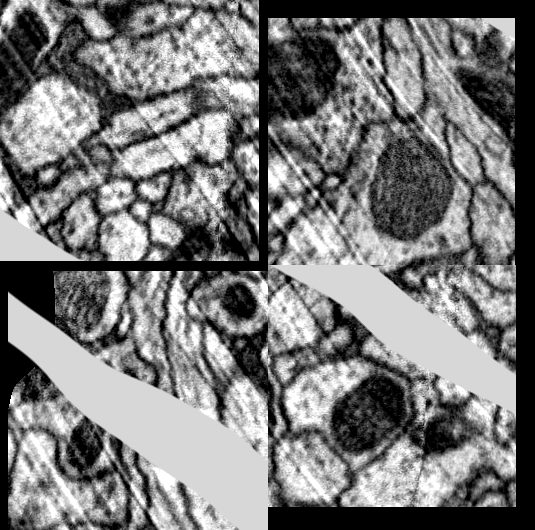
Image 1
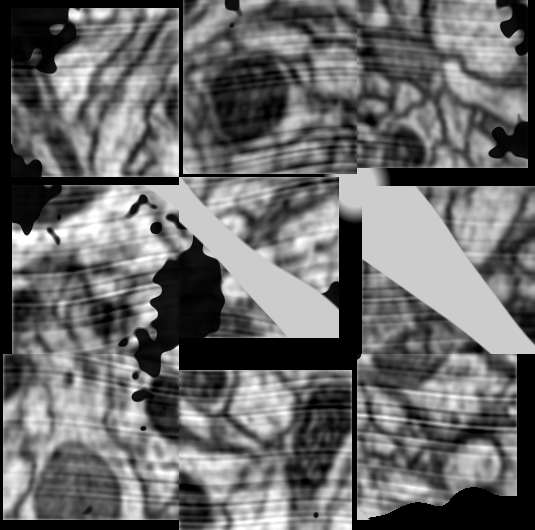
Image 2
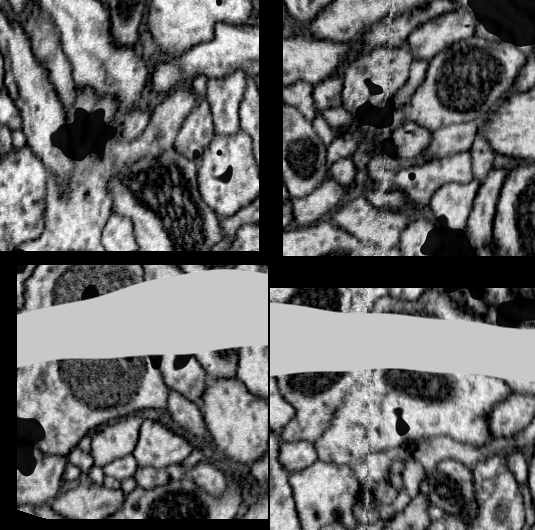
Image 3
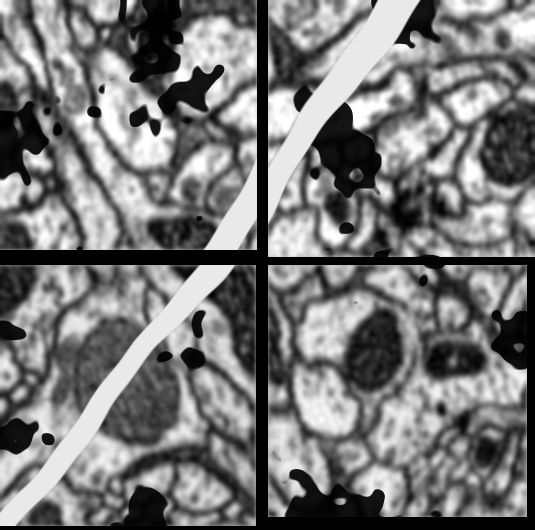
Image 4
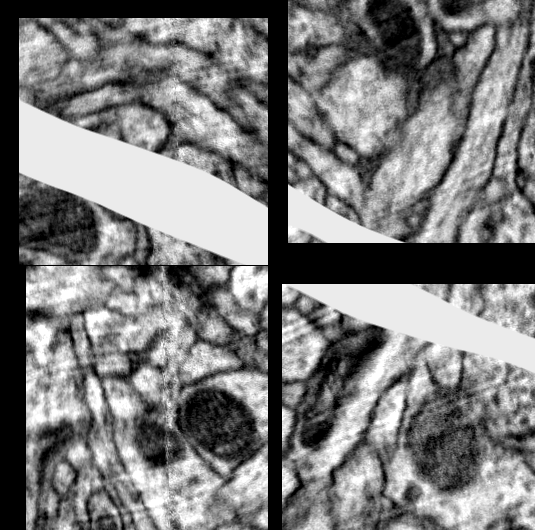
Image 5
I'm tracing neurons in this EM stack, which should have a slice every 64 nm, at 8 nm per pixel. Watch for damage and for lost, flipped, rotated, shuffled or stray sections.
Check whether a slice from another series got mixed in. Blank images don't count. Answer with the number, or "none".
none

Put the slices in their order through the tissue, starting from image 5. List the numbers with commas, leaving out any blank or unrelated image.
5, 1, 4, 3, 2

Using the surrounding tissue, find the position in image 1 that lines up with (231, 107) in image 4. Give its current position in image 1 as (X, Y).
(69, 163)

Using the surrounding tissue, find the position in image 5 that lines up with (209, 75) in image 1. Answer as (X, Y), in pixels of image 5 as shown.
(194, 48)

